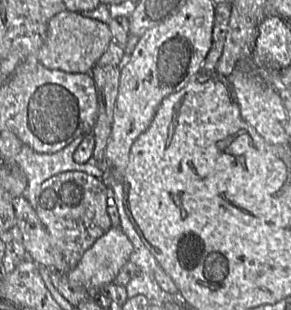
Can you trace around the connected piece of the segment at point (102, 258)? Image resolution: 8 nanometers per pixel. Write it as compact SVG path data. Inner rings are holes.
M112 226L85 251L77 265L66 273L68 281L72 286L98 291L114 281L132 251L133 245L128 236Z

